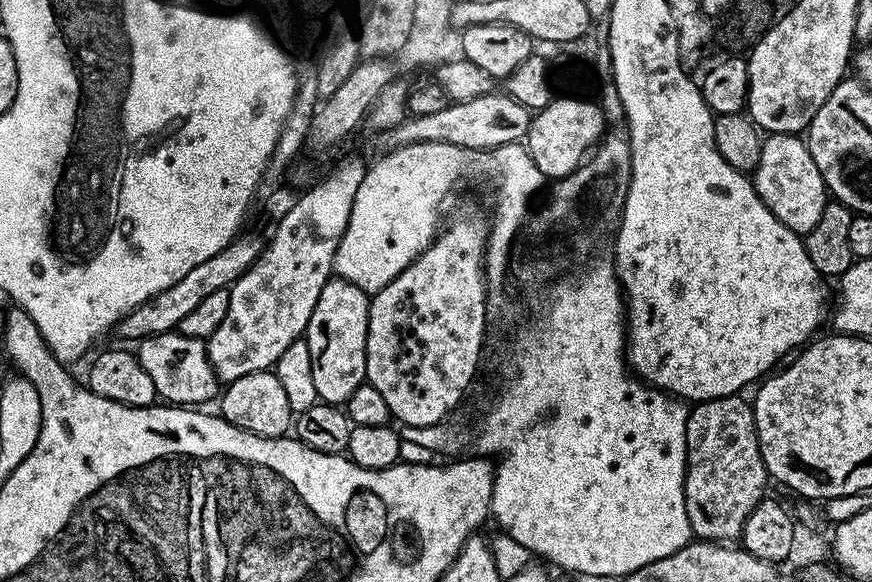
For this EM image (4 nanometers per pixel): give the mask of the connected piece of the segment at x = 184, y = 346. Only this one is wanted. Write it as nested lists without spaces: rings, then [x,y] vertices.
[[[178,330],[147,336],[139,341],[134,355],[140,360],[142,370],[150,374],[154,390],[161,401],[172,406],[204,406],[207,400],[218,396],[218,381],[212,364],[208,361],[205,341],[184,336]]]

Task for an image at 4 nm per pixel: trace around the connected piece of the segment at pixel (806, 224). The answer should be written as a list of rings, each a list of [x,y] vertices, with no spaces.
[[[790,132],[765,135],[761,143],[760,161],[750,179],[762,202],[790,231],[807,234],[821,217],[826,203],[824,179],[807,143],[799,135]]]

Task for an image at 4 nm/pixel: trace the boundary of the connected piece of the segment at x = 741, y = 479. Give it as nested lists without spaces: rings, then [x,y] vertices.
[[[737,394],[735,396],[723,396],[717,400],[706,400],[697,403],[688,414],[688,421],[686,422],[686,450],[688,451],[688,462],[684,473],[684,506],[686,508],[686,518],[692,527],[693,537],[702,540],[710,540],[713,542],[739,541],[744,531],[746,518],[754,510],[754,506],[765,499],[766,492],[764,492],[764,487],[770,484],[770,477],[764,465],[762,454],[760,453],[760,443],[756,437],[756,420],[752,416],[752,405],[747,399],[744,401],[744,398],[743,395]]]

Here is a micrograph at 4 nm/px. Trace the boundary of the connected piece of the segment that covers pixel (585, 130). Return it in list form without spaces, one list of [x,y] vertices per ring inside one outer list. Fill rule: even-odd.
[[[572,96],[554,98],[541,112],[533,115],[526,147],[534,166],[546,178],[568,176],[599,145],[605,135],[604,112],[588,100],[575,100]]]

